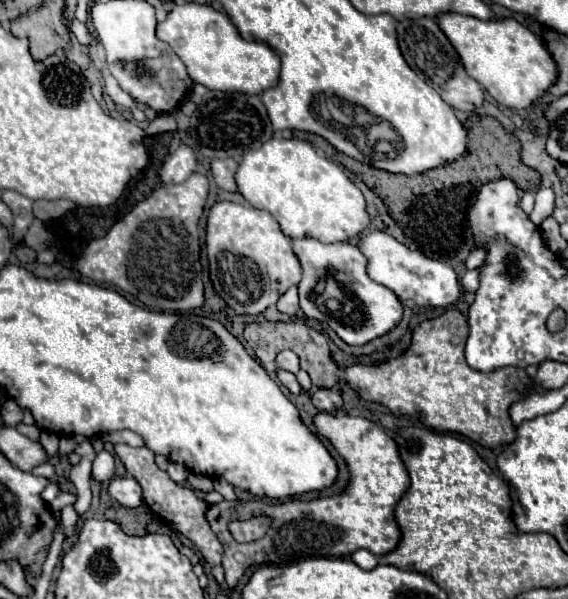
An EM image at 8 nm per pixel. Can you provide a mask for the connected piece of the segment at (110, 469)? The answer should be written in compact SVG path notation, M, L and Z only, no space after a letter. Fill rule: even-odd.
M101 450L93 462L93 478L99 482L107 482L115 476L115 460L107 450Z

